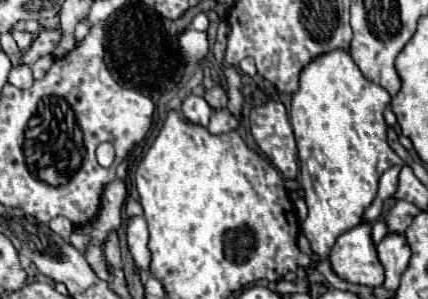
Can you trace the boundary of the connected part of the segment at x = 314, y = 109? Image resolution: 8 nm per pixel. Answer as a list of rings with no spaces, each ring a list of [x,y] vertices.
[[[347,51],[325,53],[301,73],[301,85],[292,95],[289,117],[309,207],[303,231],[321,259],[327,259],[341,233],[359,225],[363,211],[377,195],[379,177],[393,165],[407,164],[387,143],[383,109],[389,101],[389,93],[361,75]]]

